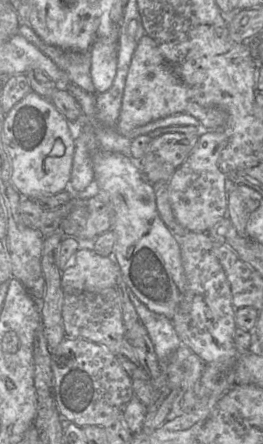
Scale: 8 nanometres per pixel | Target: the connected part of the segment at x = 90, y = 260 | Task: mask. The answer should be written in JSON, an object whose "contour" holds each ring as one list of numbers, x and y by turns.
{"contour":[[80,247,61,273,64,293,101,292,116,287,120,269,112,256,103,257,91,247]]}

